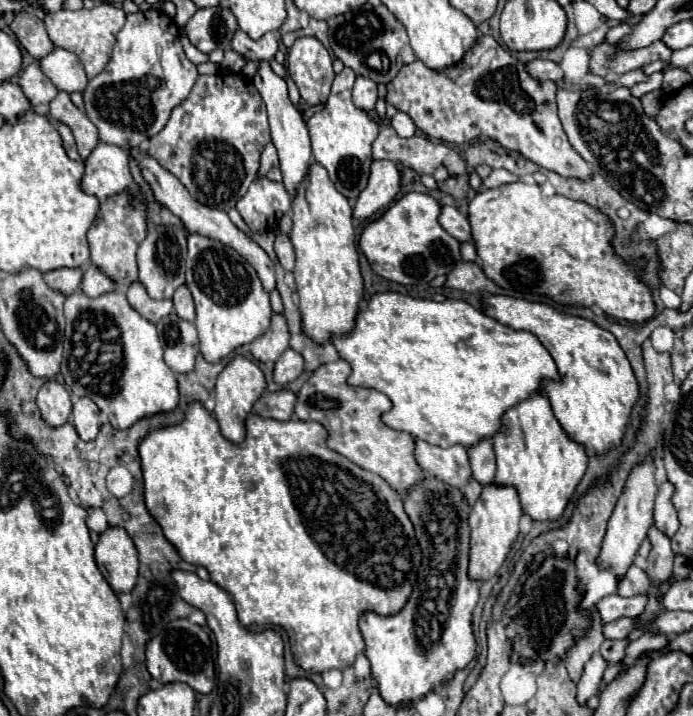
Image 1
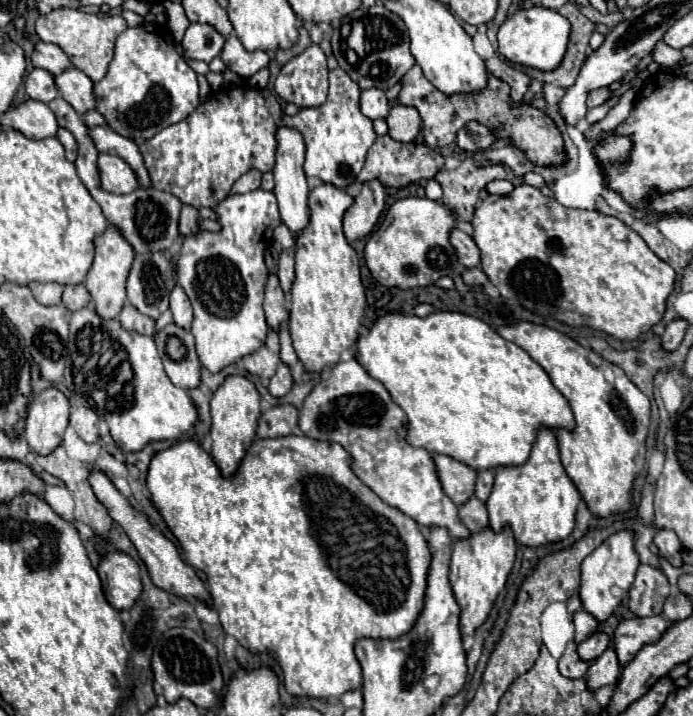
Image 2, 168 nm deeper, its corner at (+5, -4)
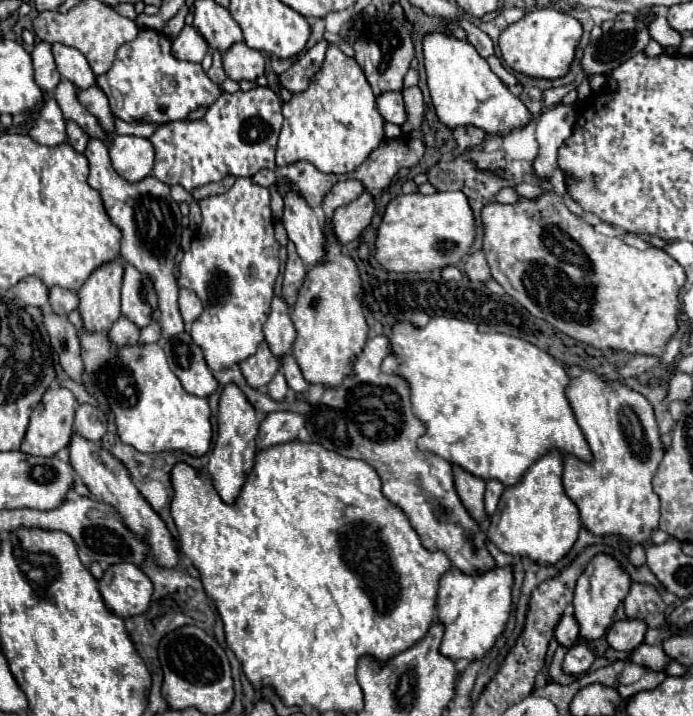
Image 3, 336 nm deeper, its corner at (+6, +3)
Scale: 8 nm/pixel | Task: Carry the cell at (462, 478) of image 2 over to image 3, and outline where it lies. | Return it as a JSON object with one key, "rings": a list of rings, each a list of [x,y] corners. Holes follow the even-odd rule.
{"rings":[[[453,467],[453,473],[455,473],[457,493],[459,493],[465,509],[469,511],[469,515],[471,515],[477,523],[483,523],[483,521],[487,519],[485,505],[483,505],[485,481],[481,481],[479,477],[473,477],[471,473],[465,473],[461,467]]]}

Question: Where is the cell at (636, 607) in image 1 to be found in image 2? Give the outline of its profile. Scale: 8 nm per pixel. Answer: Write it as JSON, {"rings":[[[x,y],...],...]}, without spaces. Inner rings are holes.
{"rings":[[[578,610],[576,612],[576,642],[584,642],[586,638],[590,638],[598,628],[600,628],[600,620],[594,620],[594,616],[590,616],[586,610]]]}

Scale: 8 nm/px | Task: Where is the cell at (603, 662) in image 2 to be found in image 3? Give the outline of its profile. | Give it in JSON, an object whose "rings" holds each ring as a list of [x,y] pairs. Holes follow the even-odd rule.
{"rings":[[[643,643],[643,645],[639,645],[639,647],[633,651],[631,661],[637,663],[637,665],[645,665],[645,667],[649,667],[649,669],[653,669],[653,671],[659,671],[659,669],[665,669],[665,665],[667,665],[671,659],[665,655],[665,651],[663,651],[661,645],[645,645],[645,643]]]}

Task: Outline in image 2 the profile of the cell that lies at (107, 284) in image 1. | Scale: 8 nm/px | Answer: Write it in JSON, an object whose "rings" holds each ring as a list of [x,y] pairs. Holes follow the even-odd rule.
{"rings":[[[70,284],[64,288],[64,294],[62,294],[62,302],[64,306],[70,310],[70,312],[76,312],[84,306],[90,304],[90,292],[86,290],[84,284]]]}

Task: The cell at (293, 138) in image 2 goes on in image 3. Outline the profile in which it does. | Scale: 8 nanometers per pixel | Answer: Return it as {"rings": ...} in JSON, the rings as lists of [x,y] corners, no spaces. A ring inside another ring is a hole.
{"rings":[[[291,191],[285,195],[283,225],[287,229],[289,241],[295,243],[297,255],[305,265],[315,267],[325,259],[325,227],[319,225],[315,211],[305,203],[305,199]]]}

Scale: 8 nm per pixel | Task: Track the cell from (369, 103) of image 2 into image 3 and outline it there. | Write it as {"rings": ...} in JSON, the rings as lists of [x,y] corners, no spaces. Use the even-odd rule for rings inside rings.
{"rings":[[[383,93],[377,97],[377,109],[385,121],[403,125],[407,121],[407,111],[401,93]]]}

